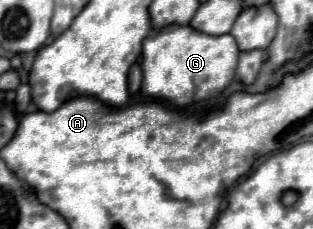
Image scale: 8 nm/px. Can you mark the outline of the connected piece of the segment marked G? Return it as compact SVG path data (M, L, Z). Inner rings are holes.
M168 24L156 34L144 38L142 52L142 92L154 98L168 100L176 106L188 106L222 92L234 78L238 64L238 44L230 34L210 36L192 26Z

